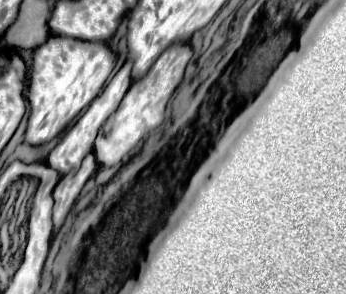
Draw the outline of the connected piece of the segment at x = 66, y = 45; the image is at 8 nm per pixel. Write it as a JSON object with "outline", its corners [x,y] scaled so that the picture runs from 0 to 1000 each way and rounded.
{"outline":[[[147,119],[118,160],[107,160],[84,241],[78,337],[90,357],[90,391],[72,486],[124,493],[159,473],[292,316],[327,228],[332,180],[309,160],[309,146],[251,146]]]}

